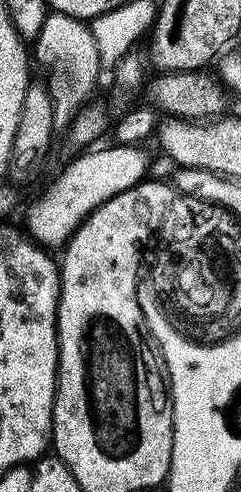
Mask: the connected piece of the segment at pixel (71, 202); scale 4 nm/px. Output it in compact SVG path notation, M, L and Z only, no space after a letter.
M112 146L82 150L78 159L71 160L65 171L58 173L57 180L42 193L41 199L30 205L27 231L40 246L46 249L64 248L86 215L99 209L103 201L137 186L146 178L151 155L144 151L144 146Z

